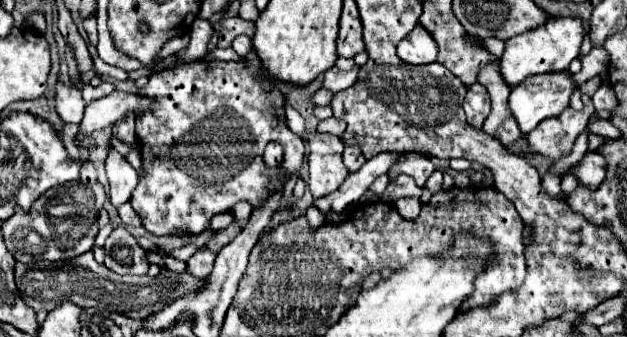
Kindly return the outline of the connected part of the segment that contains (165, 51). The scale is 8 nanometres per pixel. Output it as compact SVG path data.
M185 34L185 36L175 36L175 38L167 40L167 42L163 44L163 48L161 48L161 54L159 54L159 60L157 60L157 62L161 62L163 58L167 58L169 54L177 54L177 52L185 50L187 44L189 44L189 36L187 36L187 34Z

